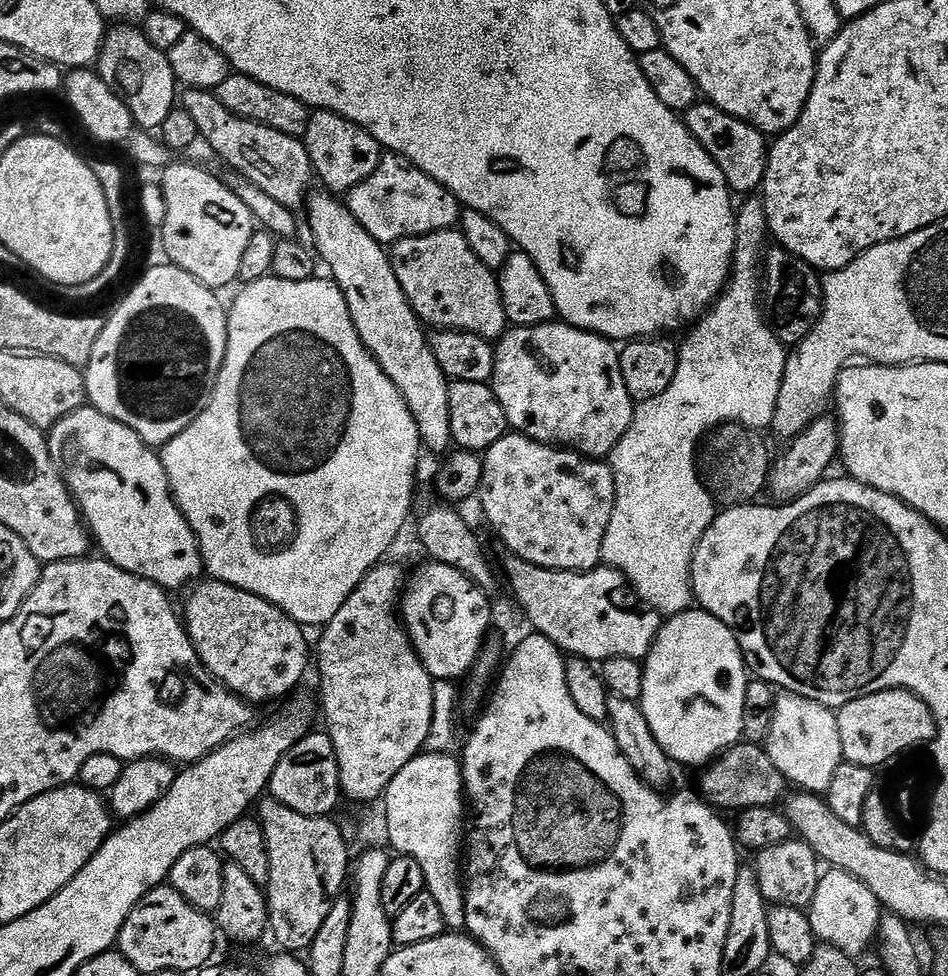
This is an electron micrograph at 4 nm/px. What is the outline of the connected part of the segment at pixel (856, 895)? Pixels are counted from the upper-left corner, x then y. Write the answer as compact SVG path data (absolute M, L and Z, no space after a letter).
M834 868L821 875L818 890L806 911L812 932L820 944L828 944L856 958L859 952L867 950L868 944L870 948L873 943L881 906L874 894L870 894L870 890L858 882L858 878Z

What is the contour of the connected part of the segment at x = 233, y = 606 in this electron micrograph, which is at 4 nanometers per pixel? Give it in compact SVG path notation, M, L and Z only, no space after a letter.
M197 579L187 592L184 612L182 608L182 623L188 630L188 637L192 639L198 658L215 680L220 681L241 700L247 700L256 706L262 700L274 700L299 686L308 664L310 668L310 644L308 648L308 640L304 637L305 629L301 625L295 624L287 614L278 610L278 606L221 580Z

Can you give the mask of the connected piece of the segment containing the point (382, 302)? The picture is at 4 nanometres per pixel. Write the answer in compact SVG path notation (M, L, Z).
M313 191L306 201L308 228L312 231L311 243L315 255L322 261L323 267L325 264L332 271L329 272L331 279L342 290L358 338L378 362L386 378L398 386L398 394L402 394L420 431L423 447L427 451L429 448L432 452L447 453L452 444L448 402L450 381L434 358L429 337L424 337L425 325L408 305L402 286L398 286L398 278L394 278L392 257L385 245L362 230L354 214L350 214L347 203L340 201L339 204L335 195L319 191Z

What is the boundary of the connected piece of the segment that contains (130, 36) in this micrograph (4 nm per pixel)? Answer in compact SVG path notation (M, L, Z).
M120 24L107 29L104 44L100 47L100 58L98 61L98 75L110 86L112 91L119 94L124 103L127 104L132 115L133 125L140 130L158 130L162 122L166 122L166 114L178 104L178 85L176 75L168 61L168 53L162 50L154 50L150 42L146 42L143 31L131 24Z

